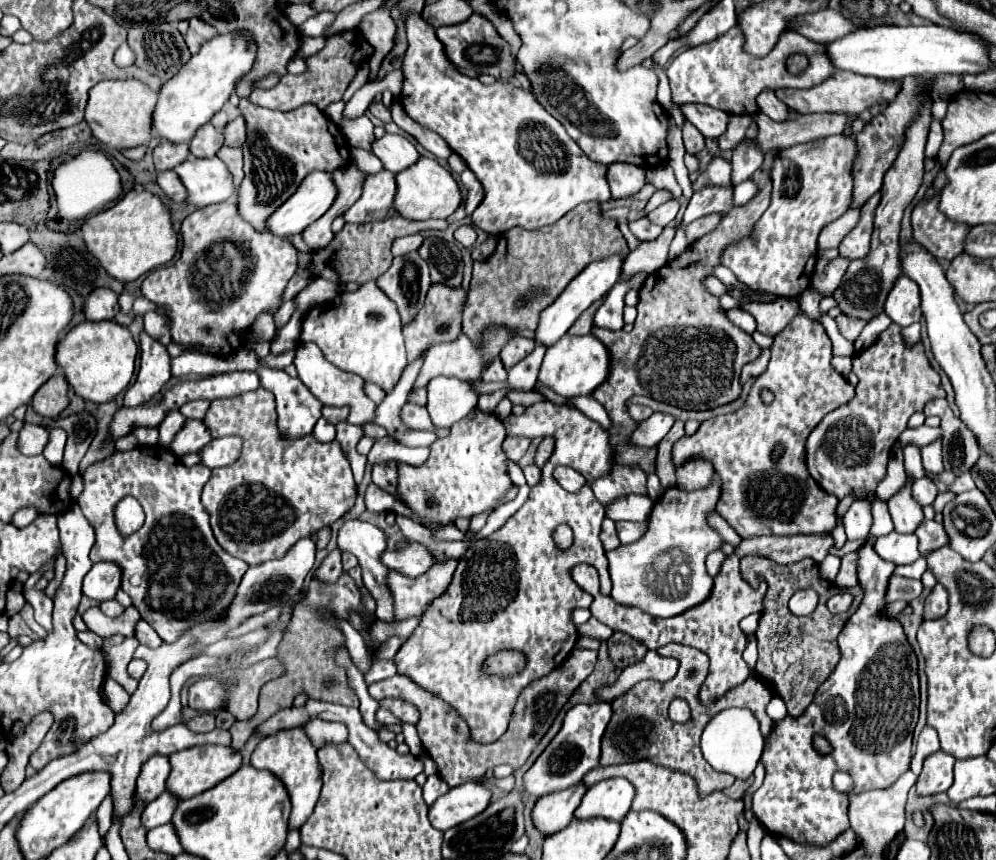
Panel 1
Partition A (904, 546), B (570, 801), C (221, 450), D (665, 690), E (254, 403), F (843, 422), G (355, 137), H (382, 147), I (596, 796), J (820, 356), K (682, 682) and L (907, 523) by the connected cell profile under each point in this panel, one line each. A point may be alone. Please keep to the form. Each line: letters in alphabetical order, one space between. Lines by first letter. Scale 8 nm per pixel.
A
B
C
D K
E
F
G
H
I
J
L

